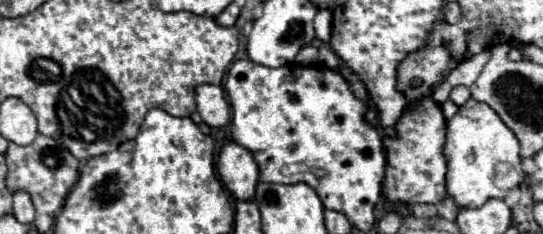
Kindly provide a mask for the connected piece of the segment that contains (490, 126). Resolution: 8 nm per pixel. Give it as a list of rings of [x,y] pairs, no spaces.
[[[470,97],[458,109],[458,113],[448,121],[446,129],[444,155],[448,161],[448,173],[446,173],[448,195],[460,207],[482,207],[482,203],[486,203],[488,199],[504,199],[508,191],[498,187],[496,171],[500,165],[508,165],[508,169],[516,169],[522,179],[524,175],[520,169],[518,149],[520,149],[518,139],[494,113],[494,109]]]

